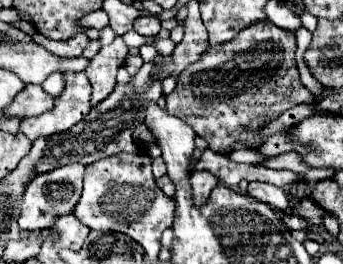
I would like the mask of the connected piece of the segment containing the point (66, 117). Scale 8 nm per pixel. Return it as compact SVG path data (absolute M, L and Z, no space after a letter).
M74 72L74 74L62 74L62 76L64 76L64 90L54 98L54 106L46 114L24 118L20 122L20 132L26 134L30 140L66 132L90 112L92 86L86 74Z

